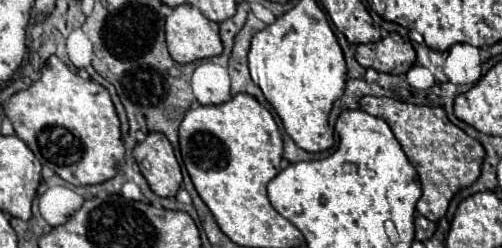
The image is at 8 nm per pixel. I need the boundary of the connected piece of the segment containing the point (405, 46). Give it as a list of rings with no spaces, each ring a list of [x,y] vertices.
[[[394,32],[380,42],[360,44],[356,50],[356,60],[364,68],[374,68],[378,72],[406,74],[416,60],[416,52],[410,42]]]

